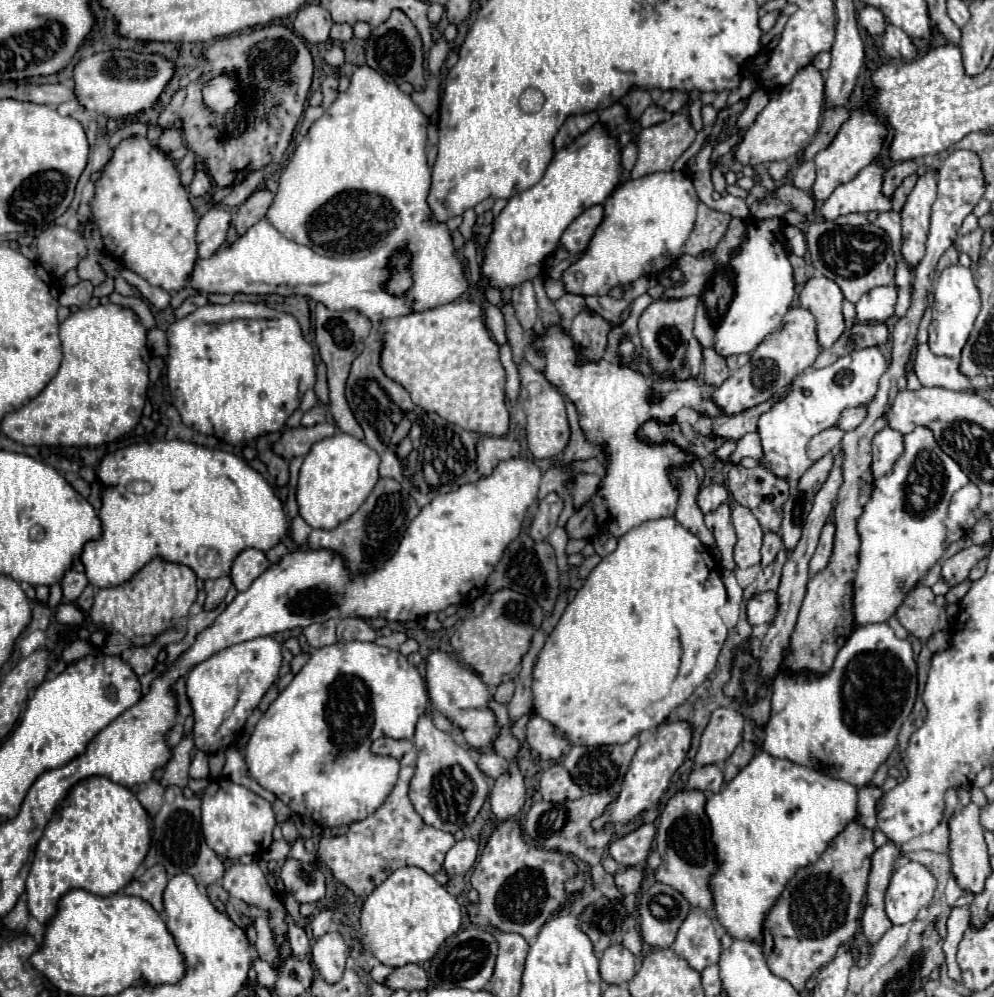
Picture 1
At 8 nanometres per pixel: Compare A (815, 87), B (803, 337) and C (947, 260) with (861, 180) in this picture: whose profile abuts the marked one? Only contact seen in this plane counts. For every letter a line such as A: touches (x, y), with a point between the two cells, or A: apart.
A: apart
B: apart
C: apart

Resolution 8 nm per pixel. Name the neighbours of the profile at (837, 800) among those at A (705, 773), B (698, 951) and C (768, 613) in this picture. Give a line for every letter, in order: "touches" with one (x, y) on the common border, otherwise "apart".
A: touches (717, 792)
B: touches (720, 923)
C: apart

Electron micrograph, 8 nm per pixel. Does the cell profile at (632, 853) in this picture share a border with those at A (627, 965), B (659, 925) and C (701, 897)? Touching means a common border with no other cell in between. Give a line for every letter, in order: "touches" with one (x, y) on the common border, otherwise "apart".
A: apart
B: apart
C: touches (656, 835)

